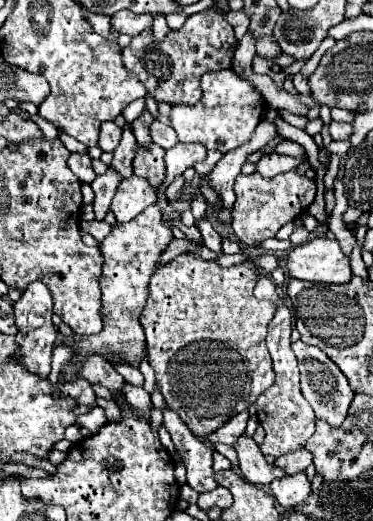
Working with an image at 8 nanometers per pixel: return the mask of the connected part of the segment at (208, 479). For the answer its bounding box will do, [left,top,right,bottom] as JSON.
[164,411,218,493]

